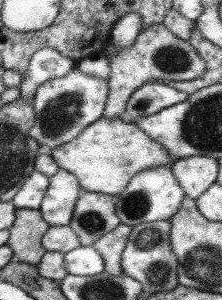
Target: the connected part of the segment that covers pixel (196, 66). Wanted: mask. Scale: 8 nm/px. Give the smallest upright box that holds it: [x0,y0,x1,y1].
[102,22,206,119]

